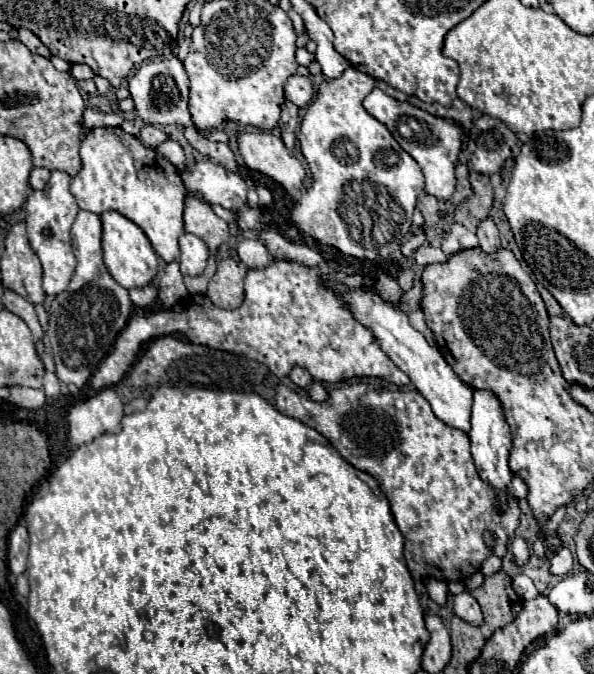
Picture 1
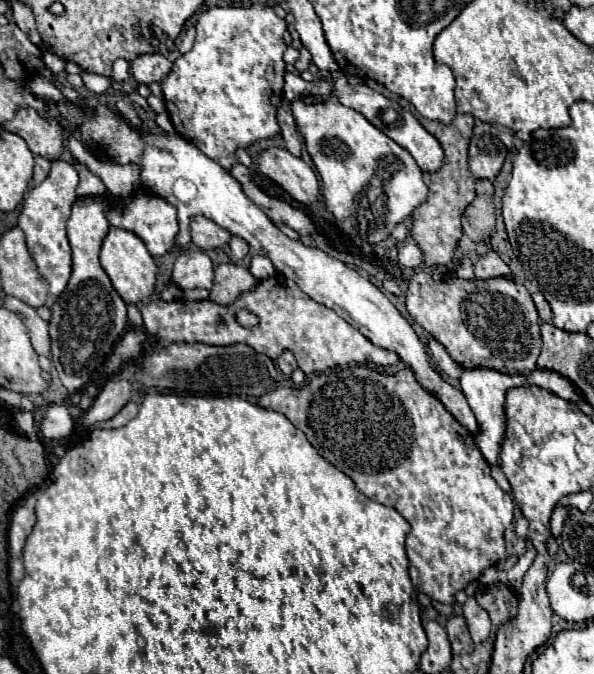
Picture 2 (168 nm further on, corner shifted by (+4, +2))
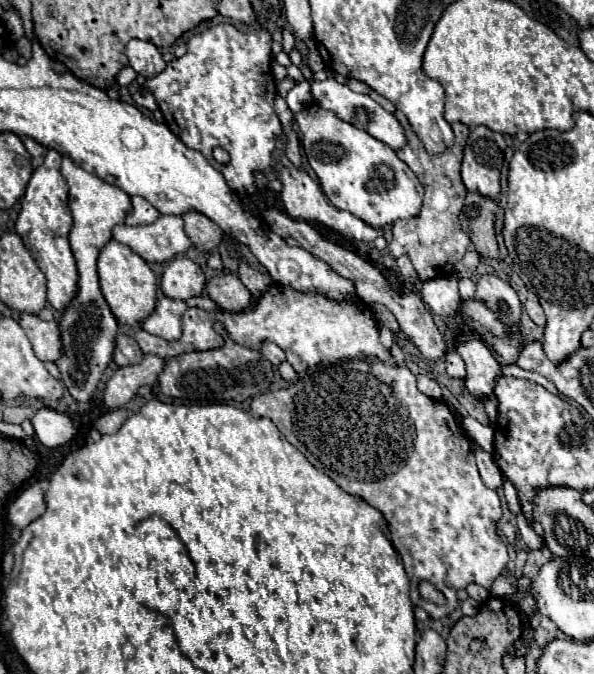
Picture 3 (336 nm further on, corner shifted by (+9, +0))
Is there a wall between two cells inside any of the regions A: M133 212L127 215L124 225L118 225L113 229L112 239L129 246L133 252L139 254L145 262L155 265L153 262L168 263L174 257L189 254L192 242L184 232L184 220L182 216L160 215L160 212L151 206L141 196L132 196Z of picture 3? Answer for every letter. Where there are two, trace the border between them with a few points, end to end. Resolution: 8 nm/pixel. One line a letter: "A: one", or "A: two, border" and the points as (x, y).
A: two, border (160, 215), (154, 221), (147, 224), (124, 225)

